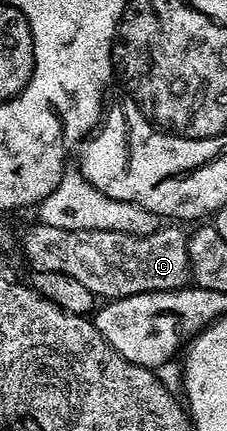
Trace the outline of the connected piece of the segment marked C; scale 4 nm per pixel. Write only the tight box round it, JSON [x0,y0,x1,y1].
[20,221,191,301]

